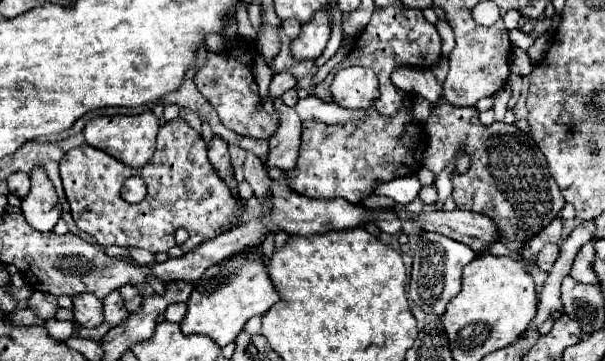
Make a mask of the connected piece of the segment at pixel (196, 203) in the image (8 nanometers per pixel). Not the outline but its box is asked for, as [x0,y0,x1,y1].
[59,117,245,253]

